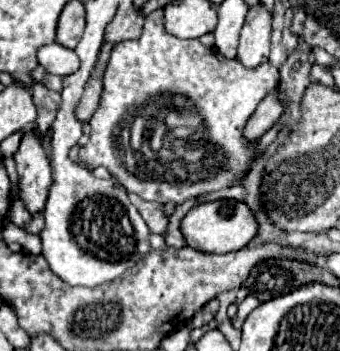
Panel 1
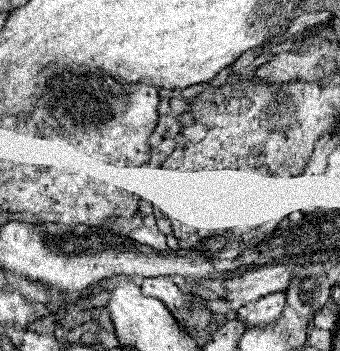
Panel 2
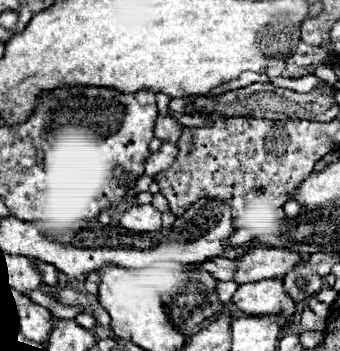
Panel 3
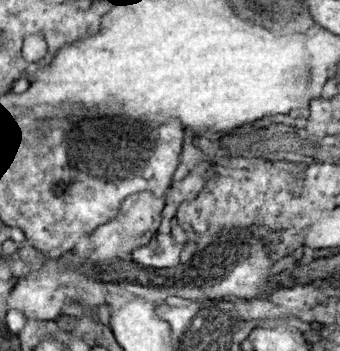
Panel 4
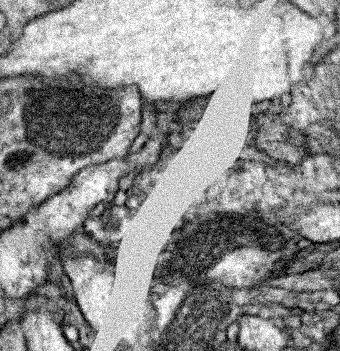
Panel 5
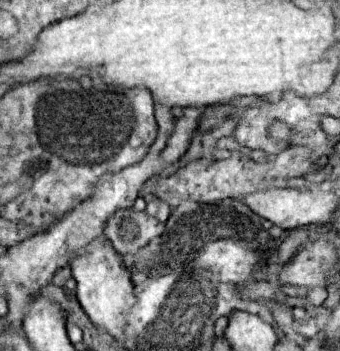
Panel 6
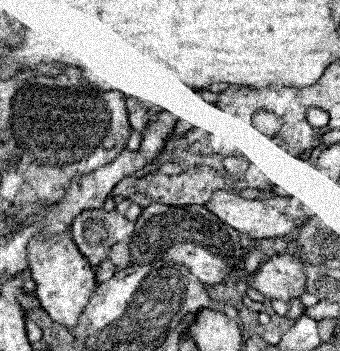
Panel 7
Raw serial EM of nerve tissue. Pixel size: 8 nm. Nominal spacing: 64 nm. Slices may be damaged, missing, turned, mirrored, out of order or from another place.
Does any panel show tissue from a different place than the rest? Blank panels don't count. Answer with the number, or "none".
1

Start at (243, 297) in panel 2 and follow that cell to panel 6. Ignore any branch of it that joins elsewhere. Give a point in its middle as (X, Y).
(311, 266)

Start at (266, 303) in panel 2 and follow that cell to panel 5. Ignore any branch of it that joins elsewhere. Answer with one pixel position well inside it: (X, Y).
(261, 337)

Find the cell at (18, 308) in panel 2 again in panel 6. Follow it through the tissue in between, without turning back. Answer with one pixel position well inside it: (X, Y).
(32, 265)

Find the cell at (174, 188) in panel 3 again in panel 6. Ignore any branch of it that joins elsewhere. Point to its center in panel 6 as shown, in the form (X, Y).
(230, 180)

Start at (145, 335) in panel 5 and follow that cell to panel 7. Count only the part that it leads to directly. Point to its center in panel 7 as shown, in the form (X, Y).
(66, 281)

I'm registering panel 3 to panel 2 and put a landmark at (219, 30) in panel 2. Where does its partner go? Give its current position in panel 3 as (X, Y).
(217, 44)

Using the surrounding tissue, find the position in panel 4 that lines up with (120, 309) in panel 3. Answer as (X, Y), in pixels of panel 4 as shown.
(135, 344)

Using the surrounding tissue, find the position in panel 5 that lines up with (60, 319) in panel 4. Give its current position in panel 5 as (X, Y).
(28, 298)

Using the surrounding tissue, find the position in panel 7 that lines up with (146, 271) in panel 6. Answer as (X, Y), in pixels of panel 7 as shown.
(112, 270)

